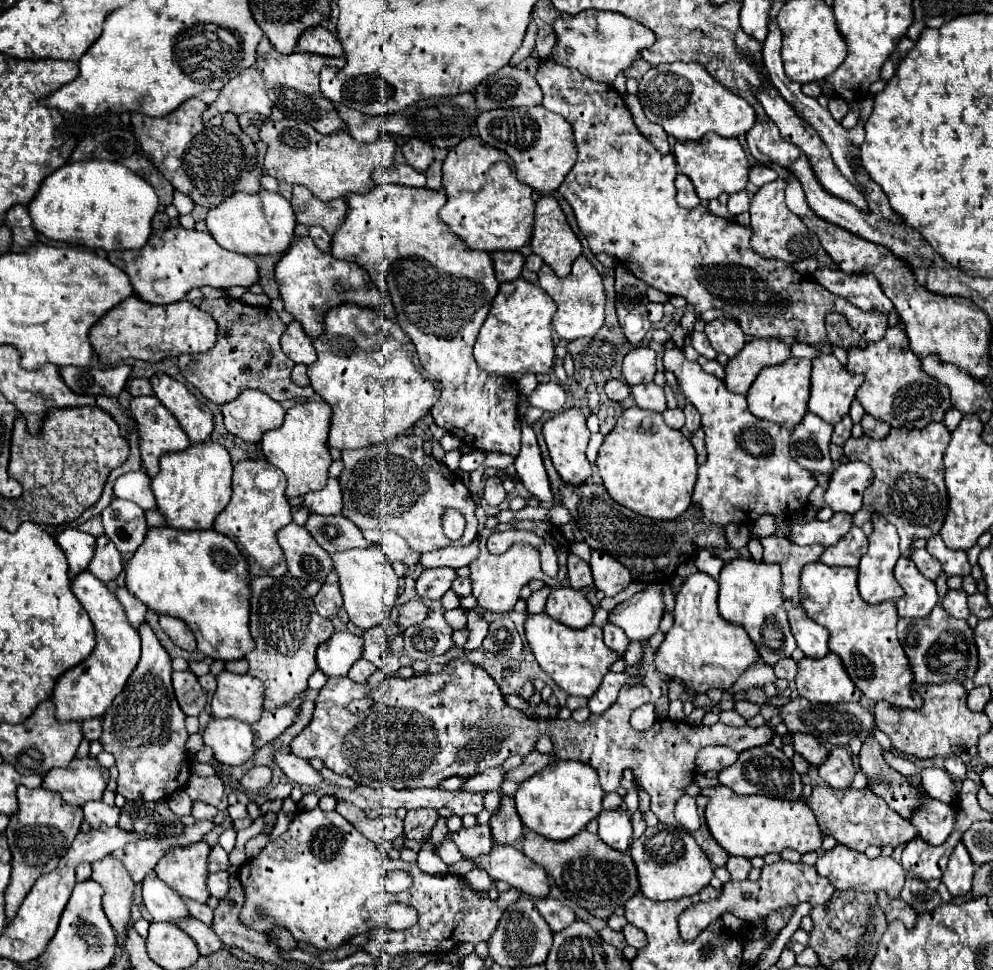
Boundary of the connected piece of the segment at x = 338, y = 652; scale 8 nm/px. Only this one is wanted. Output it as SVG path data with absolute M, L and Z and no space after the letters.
M336 631L316 653L318 669L332 677L346 677L348 669L362 657L362 637L350 631Z

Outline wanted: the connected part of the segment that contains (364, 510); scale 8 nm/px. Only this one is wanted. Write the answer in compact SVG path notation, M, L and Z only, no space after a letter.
M400 435L384 445L342 451L344 469L338 477L344 495L342 515L360 529L394 531L406 539L412 551L426 553L452 545L442 533L440 517L446 507L454 507L470 523L464 531L466 543L474 541L478 535L474 501L460 477L444 463L438 463L432 455L426 455L422 445L424 441L416 435Z

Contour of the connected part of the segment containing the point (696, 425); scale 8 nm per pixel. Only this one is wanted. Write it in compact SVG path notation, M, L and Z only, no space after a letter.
M684 399L684 415L686 415L686 429L696 433L700 429L700 415L688 399Z

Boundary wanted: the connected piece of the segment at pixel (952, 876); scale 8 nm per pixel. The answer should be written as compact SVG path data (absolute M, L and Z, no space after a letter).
M958 843L950 861L948 861L948 867L942 875L942 883L948 887L948 891L954 895L954 897L964 897L970 887L972 887L972 877L974 877L974 863L972 859L968 857L968 851L966 851L966 845L964 843Z

